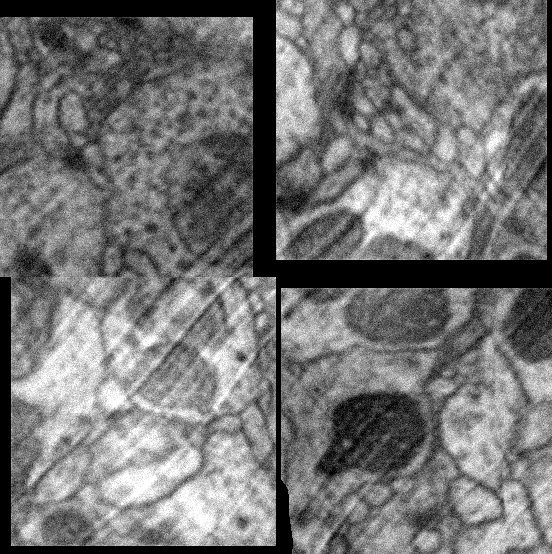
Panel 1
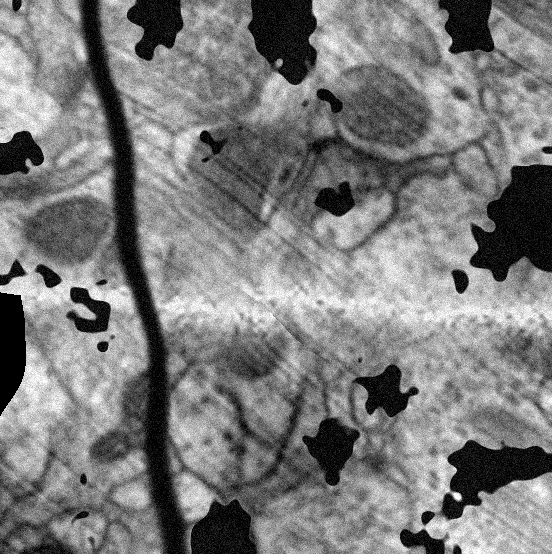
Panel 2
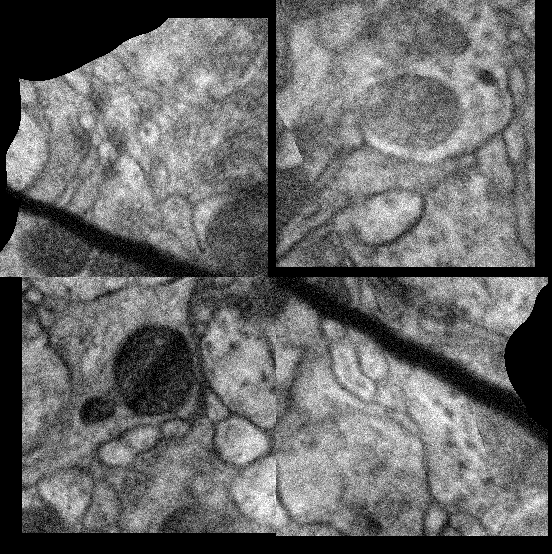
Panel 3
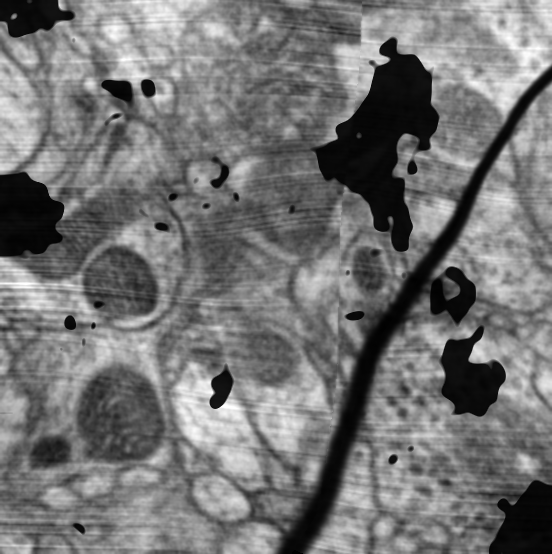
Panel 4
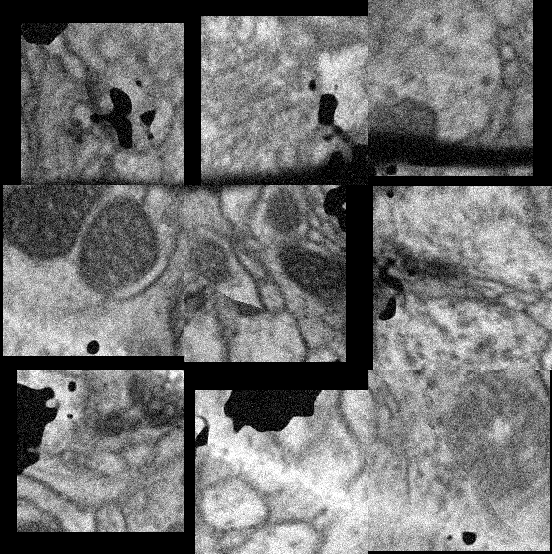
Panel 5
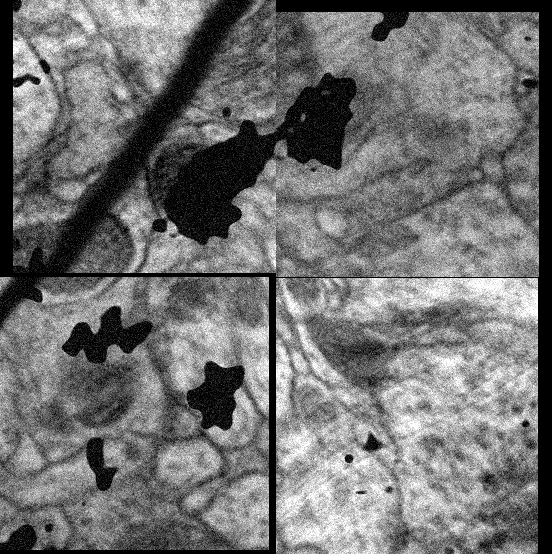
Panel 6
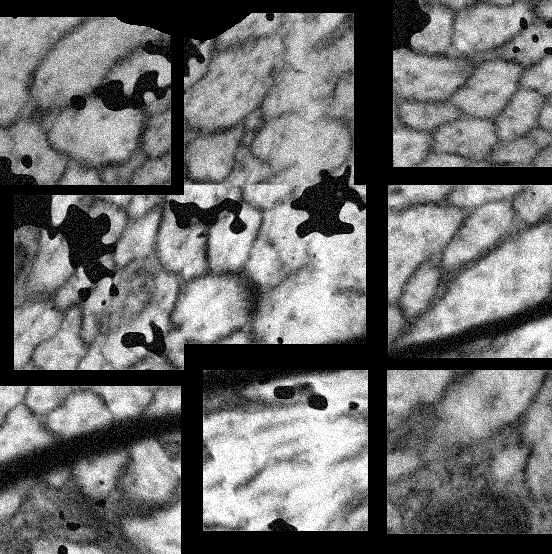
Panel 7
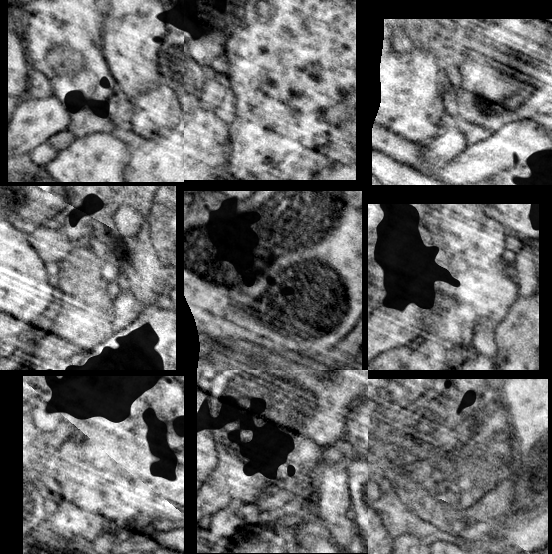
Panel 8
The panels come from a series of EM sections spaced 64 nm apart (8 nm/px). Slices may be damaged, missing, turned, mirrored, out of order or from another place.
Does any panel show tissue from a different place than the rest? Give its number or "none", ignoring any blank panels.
7

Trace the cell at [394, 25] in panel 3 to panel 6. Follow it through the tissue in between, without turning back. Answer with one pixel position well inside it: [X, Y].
[461, 105]

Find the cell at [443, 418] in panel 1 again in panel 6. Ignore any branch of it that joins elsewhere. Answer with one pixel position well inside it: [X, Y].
[200, 354]

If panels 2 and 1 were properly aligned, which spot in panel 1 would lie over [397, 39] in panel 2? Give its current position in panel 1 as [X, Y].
[188, 313]

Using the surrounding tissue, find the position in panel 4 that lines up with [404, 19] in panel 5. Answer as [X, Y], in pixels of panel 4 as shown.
[473, 16]

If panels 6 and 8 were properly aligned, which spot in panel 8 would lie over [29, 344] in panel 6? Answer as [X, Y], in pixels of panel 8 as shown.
[454, 33]

